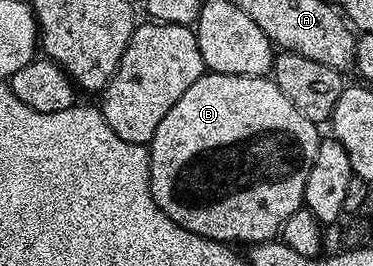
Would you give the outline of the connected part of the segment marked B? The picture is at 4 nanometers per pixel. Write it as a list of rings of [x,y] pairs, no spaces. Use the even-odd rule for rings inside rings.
[[[204,73],[181,93],[181,101],[161,117],[161,125],[157,125],[151,138],[153,201],[181,229],[189,229],[189,233],[228,245],[270,243],[282,232],[285,221],[304,206],[305,181],[313,157],[319,152],[319,131],[281,93],[274,78]]]

